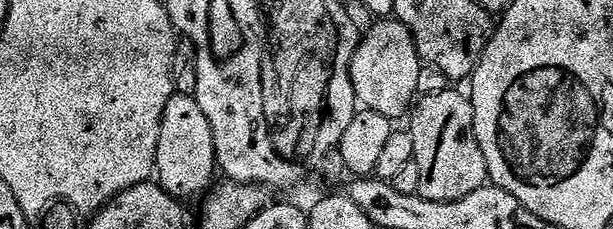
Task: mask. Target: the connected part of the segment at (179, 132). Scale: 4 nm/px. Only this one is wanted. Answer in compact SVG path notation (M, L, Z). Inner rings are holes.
M178 92L170 99L165 108L159 131L157 148L156 180L171 196L178 199L197 197L209 192L218 176L215 139L203 107L199 107L196 96Z

